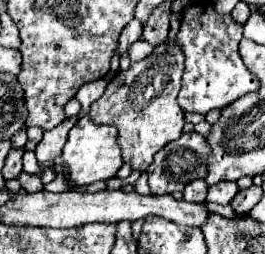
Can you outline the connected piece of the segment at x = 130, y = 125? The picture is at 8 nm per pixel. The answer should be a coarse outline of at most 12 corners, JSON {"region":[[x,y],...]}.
{"region":[[166,40],[118,72],[92,122],[144,172],[178,140],[184,52]]}

